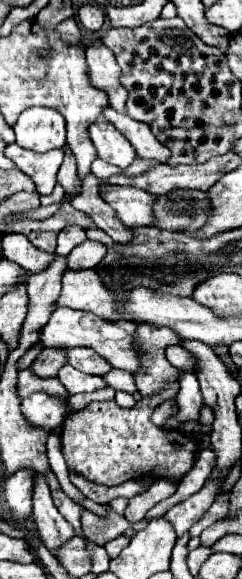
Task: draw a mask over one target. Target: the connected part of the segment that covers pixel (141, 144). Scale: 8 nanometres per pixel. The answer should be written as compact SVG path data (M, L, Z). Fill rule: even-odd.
M106 109L102 113L110 123L114 123L114 127L126 135L126 139L134 145L138 157L142 159L156 159L160 163L168 163L170 157L170 149L166 145L162 145L150 131L148 125L142 125L140 121L134 121L128 115L122 113L114 113L114 109Z

